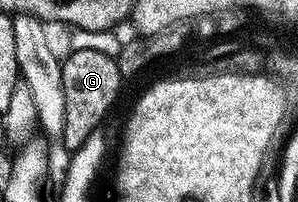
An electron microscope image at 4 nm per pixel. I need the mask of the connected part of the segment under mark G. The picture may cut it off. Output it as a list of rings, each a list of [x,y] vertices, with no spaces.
[[[77,50],[74,54],[64,55],[61,63],[63,95],[66,100],[66,126],[63,146],[69,152],[77,150],[91,132],[95,132],[102,125],[101,121],[109,114],[109,109],[113,106],[113,101],[117,98],[117,93],[121,90],[123,75],[117,66],[117,59],[111,53],[104,54],[101,50]]]

